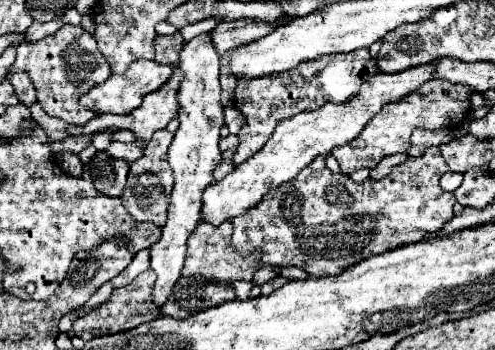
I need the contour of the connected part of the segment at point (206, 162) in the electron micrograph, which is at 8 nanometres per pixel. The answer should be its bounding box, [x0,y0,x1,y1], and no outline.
[151,34,223,306]

